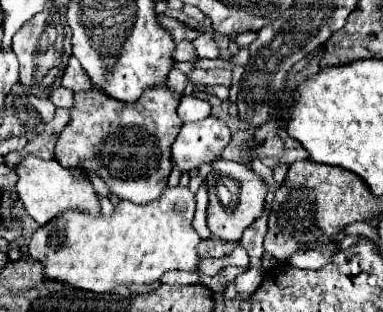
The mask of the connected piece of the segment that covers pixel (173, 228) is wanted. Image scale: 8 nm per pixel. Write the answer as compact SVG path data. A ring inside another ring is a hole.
M167 186L161 198L145 206L133 202L119 202L111 216L93 218L85 212L63 212L61 216L57 216L57 220L51 220L33 234L29 242L29 256L43 264L45 280L57 280L77 290L111 294L121 284L151 284L157 282L167 270L197 270L197 244L201 238L191 226L193 212L195 196L183 186Z

